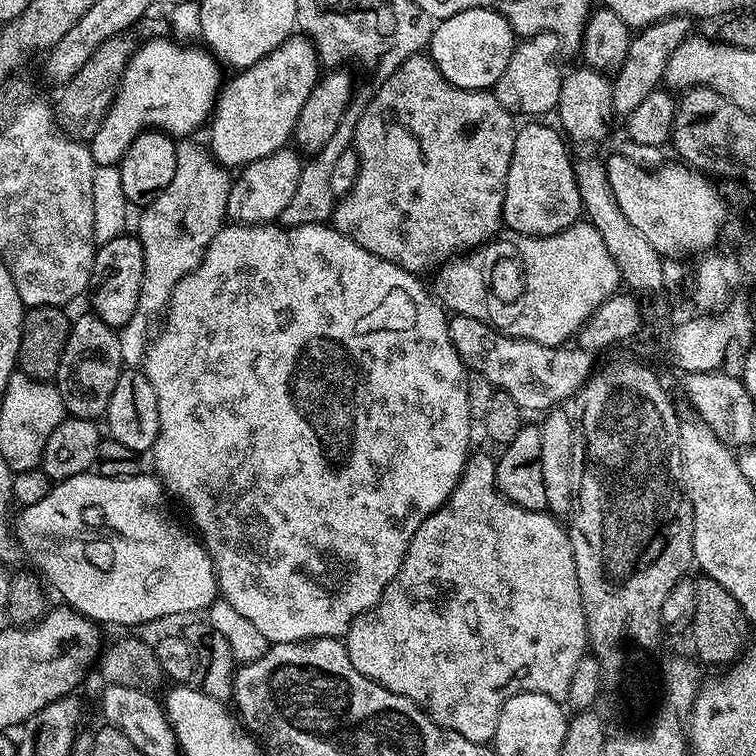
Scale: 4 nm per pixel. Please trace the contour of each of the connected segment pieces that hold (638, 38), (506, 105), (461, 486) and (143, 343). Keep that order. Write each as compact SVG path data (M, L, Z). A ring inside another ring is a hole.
M672 16L669 20L660 20L647 28L639 29L628 44L626 58L615 69L612 80L612 111L617 117L627 118L648 94L661 87L666 70L666 62L675 48L687 40L693 31L693 21L686 16Z
M543 32L521 39L502 70L502 78L494 85L494 95L505 110L524 118L544 118L547 112L556 112L560 100L560 82L562 71L556 65L556 55L562 52L560 40L554 34ZM520 115L520 116L519 116Z
M473 451L450 498L438 511L430 514L430 518L426 518L426 522L422 522L418 530L414 530L414 538L410 538L406 558L398 574L394 574L394 578L386 586L380 601L373 608L356 617L349 626L346 633L346 647L350 662L354 662L354 670L358 670L358 674L414 702L438 726L446 730L454 730L454 734L462 734L462 738L470 742L488 744L498 726L498 714L502 706L507 700L514 698L514 694L537 692L561 702L567 701L570 678L574 678L574 670L578 662L589 651L586 614L578 590L578 574L574 566L574 554L567 527L547 510L543 512L526 510L506 499L496 489L496 460L488 457L484 452Z
M184 138L176 145L178 166L174 166L174 178L170 186L154 198L154 202L143 205L140 216L140 229L138 235L142 254L144 255L144 269L142 270L142 290L138 290L138 306L134 310L134 318L126 322L119 329L122 358L129 369L136 370L143 365L144 355L152 342L154 333L161 327L162 317L167 313L168 303L172 297L174 286L186 278L202 262L214 234L226 224L228 215L228 199L232 189L233 177L229 169L216 163L211 151L200 144L195 144L195 139Z

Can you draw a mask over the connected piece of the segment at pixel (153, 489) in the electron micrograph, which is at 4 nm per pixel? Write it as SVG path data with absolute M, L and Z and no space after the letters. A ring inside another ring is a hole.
M89 470L53 483L40 502L21 507L14 516L15 540L21 553L40 567L39 575L52 583L53 590L64 599L61 601L101 626L148 624L163 616L203 613L218 599L216 571L203 544L176 521L167 499L166 489L155 475L119 480Z

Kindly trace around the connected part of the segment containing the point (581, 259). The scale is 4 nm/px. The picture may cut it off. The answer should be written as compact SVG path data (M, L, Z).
M577 222L553 236L522 236L524 268L528 268L528 296L516 308L512 336L533 340L548 348L567 345L576 331L621 287L620 271L592 224Z

